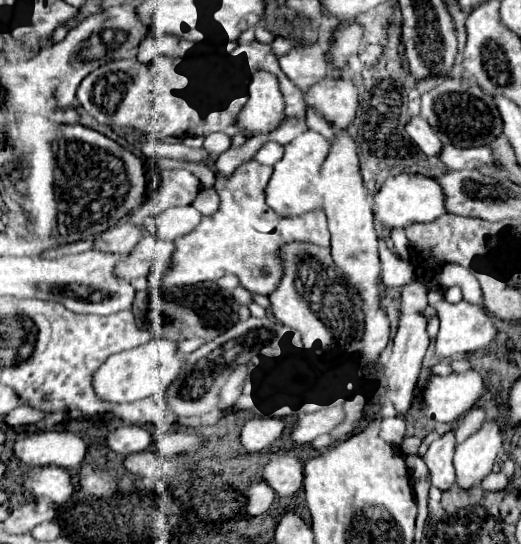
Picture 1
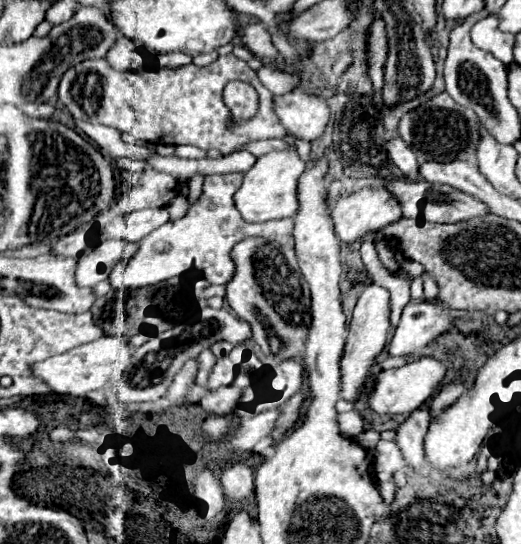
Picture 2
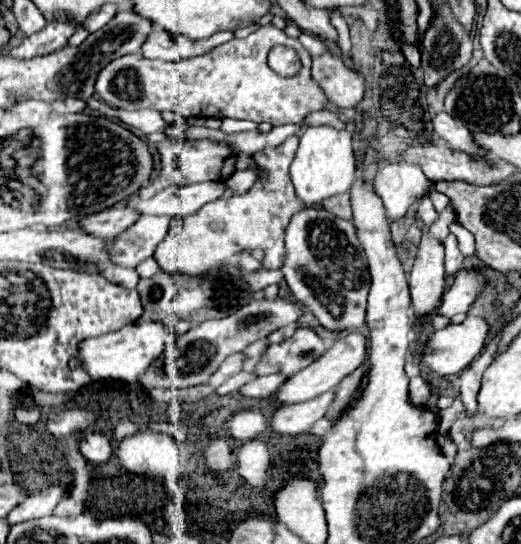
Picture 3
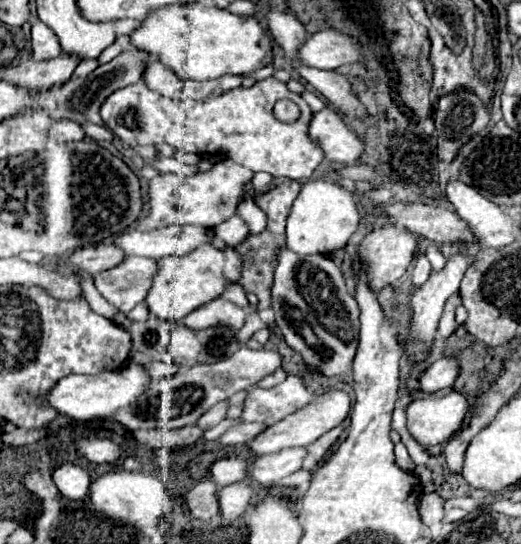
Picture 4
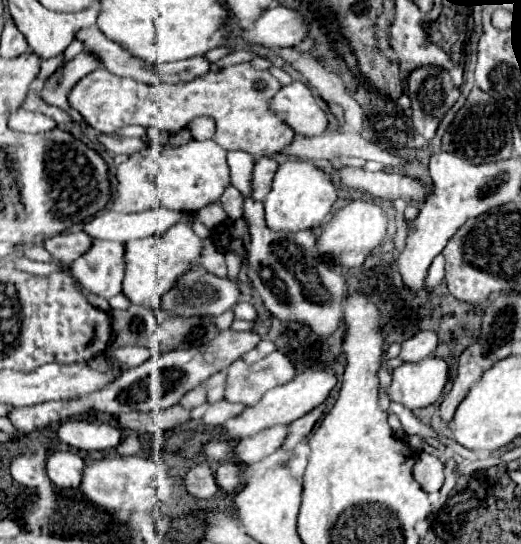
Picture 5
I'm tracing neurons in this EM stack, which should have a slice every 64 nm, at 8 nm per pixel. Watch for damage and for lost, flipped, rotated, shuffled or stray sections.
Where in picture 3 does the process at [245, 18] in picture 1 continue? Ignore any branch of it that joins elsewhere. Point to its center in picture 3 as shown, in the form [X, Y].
[197, 2]

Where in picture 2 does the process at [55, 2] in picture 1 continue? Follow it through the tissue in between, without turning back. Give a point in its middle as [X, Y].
[20, 17]

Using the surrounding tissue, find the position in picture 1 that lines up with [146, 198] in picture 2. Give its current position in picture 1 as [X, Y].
[171, 194]

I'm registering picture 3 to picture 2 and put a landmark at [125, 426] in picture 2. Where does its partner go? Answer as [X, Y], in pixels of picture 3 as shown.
[179, 414]

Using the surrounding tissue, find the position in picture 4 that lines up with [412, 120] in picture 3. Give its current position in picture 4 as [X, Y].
[419, 180]

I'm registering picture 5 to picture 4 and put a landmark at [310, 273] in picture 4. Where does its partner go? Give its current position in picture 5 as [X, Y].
[292, 247]

